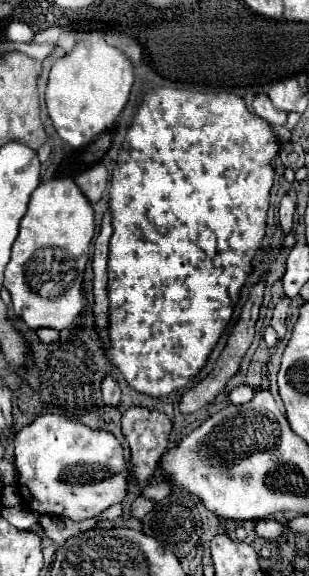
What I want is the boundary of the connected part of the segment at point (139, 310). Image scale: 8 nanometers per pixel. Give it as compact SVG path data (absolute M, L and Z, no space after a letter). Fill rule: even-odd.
M153 87L145 93L143 103L127 131L125 143L119 149L117 165L111 175L111 191L109 191L113 235L109 239L109 261L107 261L107 273L109 273L107 291L111 301L109 305L111 349L107 351L107 359L135 391L151 397L165 397L177 389L183 389L201 371L201 367L205 367L213 347L217 345L221 333L231 321L233 307L239 301L239 291L251 273L251 259L265 235L269 191L273 187L273 175L275 175L271 163L277 151L279 151L277 133L271 129L271 125L265 119L249 111L245 101L235 93L193 93L173 87Z

